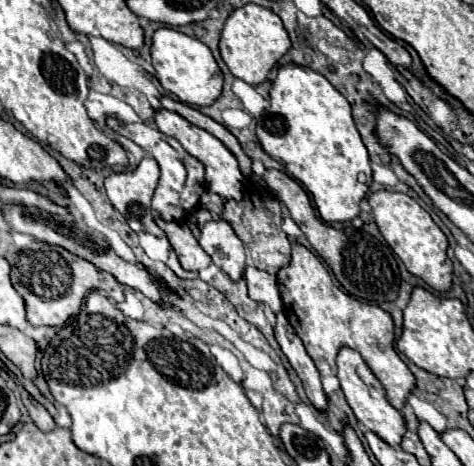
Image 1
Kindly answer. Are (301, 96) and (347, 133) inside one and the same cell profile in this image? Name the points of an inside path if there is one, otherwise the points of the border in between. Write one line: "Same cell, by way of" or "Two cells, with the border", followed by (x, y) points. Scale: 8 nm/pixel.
Same cell, by way of (321, 116), (333, 137)

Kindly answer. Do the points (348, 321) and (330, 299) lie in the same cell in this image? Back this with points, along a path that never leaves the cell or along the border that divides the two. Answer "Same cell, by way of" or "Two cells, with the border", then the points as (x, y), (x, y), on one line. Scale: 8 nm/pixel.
Same cell, by way of (338, 310)

